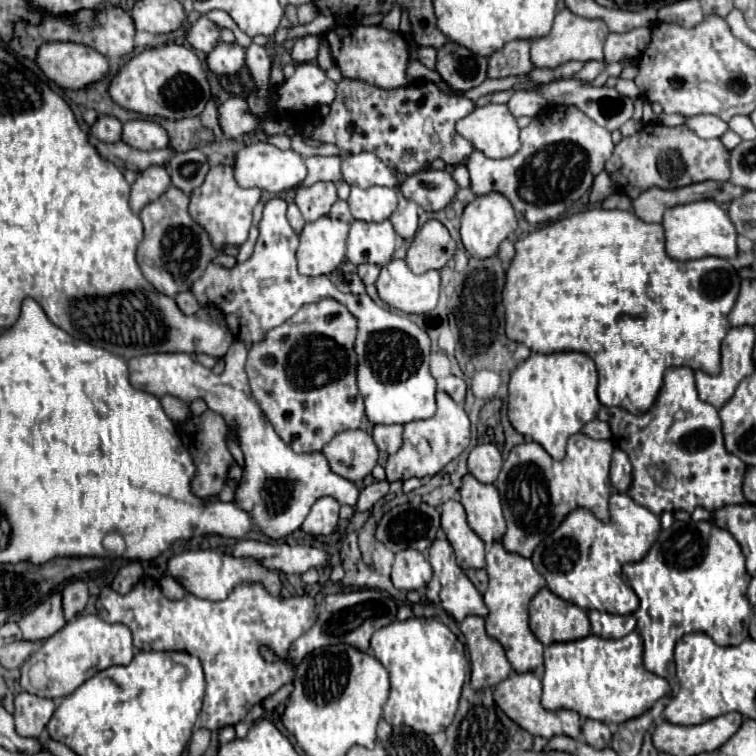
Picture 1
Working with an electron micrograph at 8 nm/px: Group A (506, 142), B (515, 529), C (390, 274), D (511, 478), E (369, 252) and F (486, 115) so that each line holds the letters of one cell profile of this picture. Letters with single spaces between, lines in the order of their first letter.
A F
B D
C
E

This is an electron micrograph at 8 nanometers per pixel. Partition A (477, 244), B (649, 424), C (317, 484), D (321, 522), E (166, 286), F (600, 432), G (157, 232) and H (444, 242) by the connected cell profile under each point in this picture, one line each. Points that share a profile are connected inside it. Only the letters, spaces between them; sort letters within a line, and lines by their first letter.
A
B
C
D
E G
F
H

